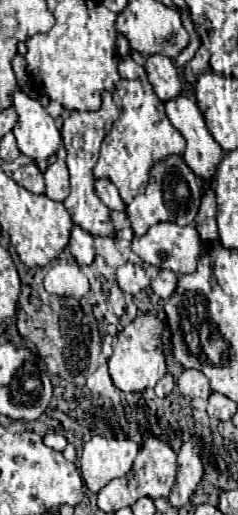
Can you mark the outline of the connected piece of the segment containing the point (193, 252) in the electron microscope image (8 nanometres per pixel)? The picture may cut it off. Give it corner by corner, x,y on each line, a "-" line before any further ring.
157,223
145,235
133,237
131,249
147,265
155,265
159,269
171,269
175,273
191,273
197,267
197,259
201,253
201,239
193,225
179,227
177,223

